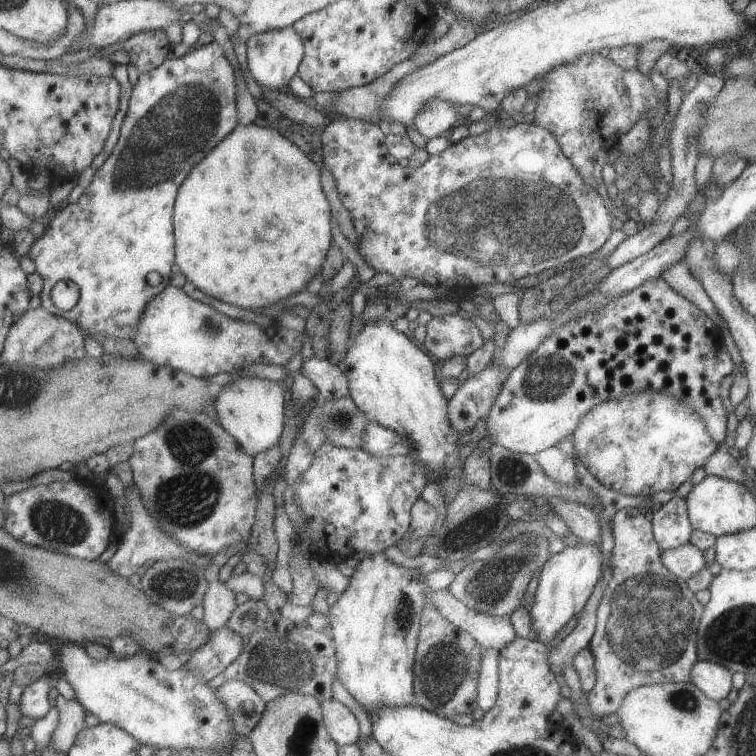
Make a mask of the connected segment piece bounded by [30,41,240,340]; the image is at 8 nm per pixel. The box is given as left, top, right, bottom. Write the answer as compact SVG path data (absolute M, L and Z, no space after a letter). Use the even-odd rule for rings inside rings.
M213 41L210 44L196 46L194 50L186 53L183 57L167 60L160 68L141 74L137 85L133 89L129 111L124 119L119 142L114 151L107 158L102 168L98 169L96 178L92 186L80 197L76 203L67 203L63 210L57 212L56 216L45 225L44 234L38 238L30 257L36 264L37 272L44 278L45 289L41 296L42 304L58 316L64 315L72 322L78 323L90 338L101 340L107 336L118 336L118 338L136 340L141 333L142 318L145 317L146 310L149 309L150 302L160 296L171 284L172 274L174 274L174 264L176 264L176 234L174 234L174 208L178 202L178 194L182 190L182 185L188 180L188 176L194 172L194 168L217 149L225 138L234 133L240 125L240 108L238 108L238 74L234 64L230 64L230 58L226 56L226 50L222 44ZM150 272L159 272L163 277L162 282L157 286L152 286L148 280ZM62 280L73 280L80 285L81 297L80 304L73 311L63 311L54 304L52 292L56 284Z

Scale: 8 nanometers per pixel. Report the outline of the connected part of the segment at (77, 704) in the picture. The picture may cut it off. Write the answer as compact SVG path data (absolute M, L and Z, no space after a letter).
M60 694L56 699L56 706L60 712L60 721L55 730L52 748L69 753L86 726L86 712L88 709L80 700L70 700Z

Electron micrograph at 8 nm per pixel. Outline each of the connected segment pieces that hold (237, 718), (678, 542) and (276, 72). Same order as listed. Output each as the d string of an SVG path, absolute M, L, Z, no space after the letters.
M227 680L218 688L218 696L230 707L234 730L244 736L251 736L269 706L269 702L258 694L256 688L241 680Z
M675 495L649 517L660 550L678 548L691 539L694 528L688 516L685 498Z
M296 26L253 35L247 44L250 70L258 84L270 90L284 90L292 78L299 74L302 62L305 61L305 38Z

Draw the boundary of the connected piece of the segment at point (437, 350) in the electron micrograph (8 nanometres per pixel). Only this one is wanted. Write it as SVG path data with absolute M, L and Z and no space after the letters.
M455 311L444 316L433 316L429 322L427 348L442 360L456 356L472 356L488 344L474 319L462 318Z

